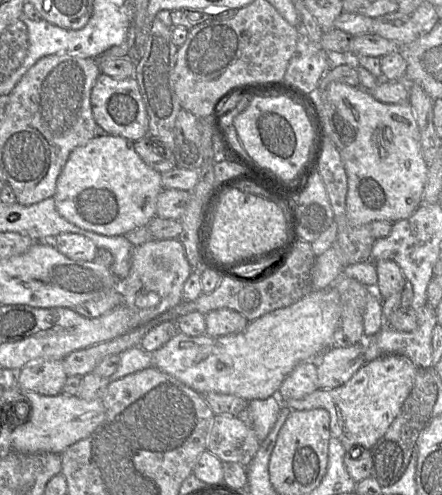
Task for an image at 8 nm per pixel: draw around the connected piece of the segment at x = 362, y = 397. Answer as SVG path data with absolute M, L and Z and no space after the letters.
M388 354L363 365L350 380L339 387L317 389L302 399L288 399L281 401L281 403L282 406L287 406L292 410L326 409L330 413L331 437L337 438L347 452L354 446L371 449L400 413L404 401L411 392L417 370L417 366L406 356Z

